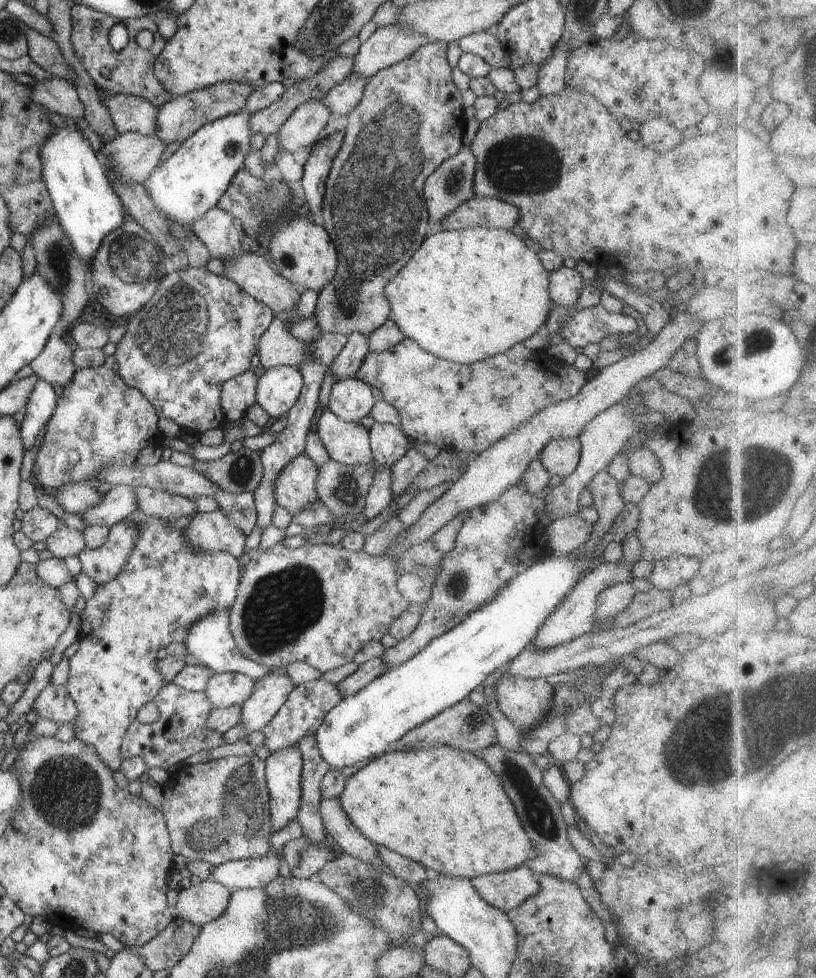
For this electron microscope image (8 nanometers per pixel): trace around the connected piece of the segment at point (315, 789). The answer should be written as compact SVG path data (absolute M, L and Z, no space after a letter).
M315 733L302 737L297 747L303 756L301 770L301 805L296 816L301 824L302 832L313 843L326 840L326 831L320 814L321 782L333 768L319 753Z

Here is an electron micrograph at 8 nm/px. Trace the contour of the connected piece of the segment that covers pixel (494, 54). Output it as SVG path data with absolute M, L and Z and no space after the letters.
M480 31L479 33L465 36L459 40L459 45L464 53L472 53L484 57L493 68L508 67L509 57L501 47L500 41L493 32Z

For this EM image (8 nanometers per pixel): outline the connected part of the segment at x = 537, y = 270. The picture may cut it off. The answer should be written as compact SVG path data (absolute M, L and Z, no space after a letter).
M474 227L428 234L414 256L385 286L392 319L406 337L434 356L474 364L522 344L543 326L555 302L549 293L549 272L536 252L508 229Z

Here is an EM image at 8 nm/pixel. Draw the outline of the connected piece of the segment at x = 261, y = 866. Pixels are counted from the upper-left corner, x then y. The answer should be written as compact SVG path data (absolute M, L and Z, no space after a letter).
M276 852L274 855L257 859L226 861L212 867L208 879L220 883L231 893L238 889L264 888L278 876L281 858L282 856Z

